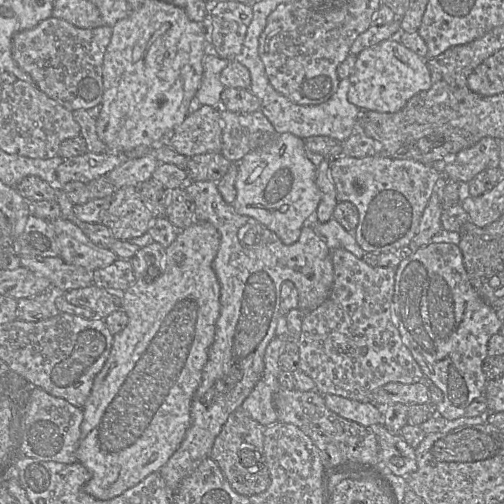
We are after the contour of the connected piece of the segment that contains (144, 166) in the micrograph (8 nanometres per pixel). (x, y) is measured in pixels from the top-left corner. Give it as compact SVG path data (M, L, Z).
M151 156L130 159L108 173L108 179L116 189L125 186L136 187L152 179L152 174L159 164L160 162Z

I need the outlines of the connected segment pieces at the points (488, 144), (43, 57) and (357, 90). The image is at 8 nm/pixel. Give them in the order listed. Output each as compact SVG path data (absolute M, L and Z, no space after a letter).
M484 137L475 145L458 152L445 163L443 172L452 180L468 183L480 172L499 167L499 144L498 140L492 137Z
M49 17L31 29L17 32L12 38L12 57L28 73L34 84L49 98L70 111L88 110L102 101L103 58L109 44L112 28L104 24L96 28L79 28L66 20Z
M391 39L362 50L348 79L348 101L362 111L380 113L398 112L413 96L427 91L432 85L427 58Z

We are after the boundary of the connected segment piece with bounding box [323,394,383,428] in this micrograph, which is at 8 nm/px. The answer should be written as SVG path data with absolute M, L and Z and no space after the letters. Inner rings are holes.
M334 394L323 395L327 408L364 427L383 423L383 409L370 402L360 402Z

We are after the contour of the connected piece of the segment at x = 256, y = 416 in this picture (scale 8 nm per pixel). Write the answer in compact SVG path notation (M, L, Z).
M274 337L268 344L264 354L264 372L251 393L240 406L251 418L269 427L278 421L277 413L273 406L273 396L282 388L278 381L278 358L282 347L288 338Z

